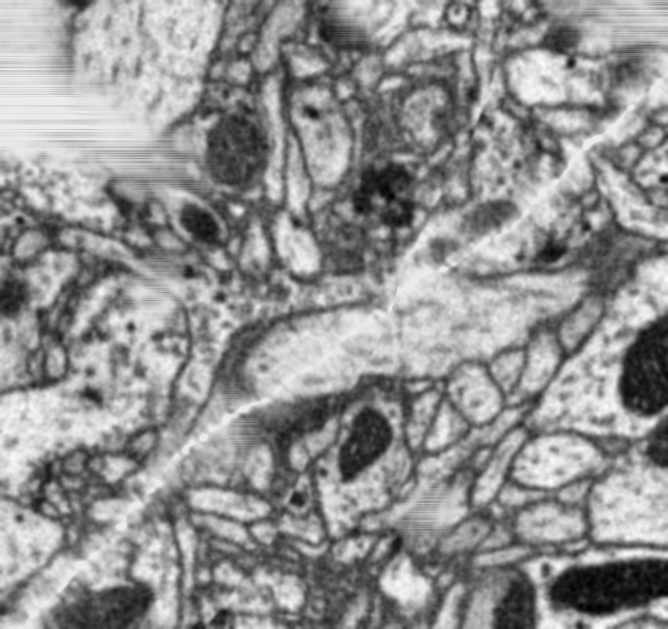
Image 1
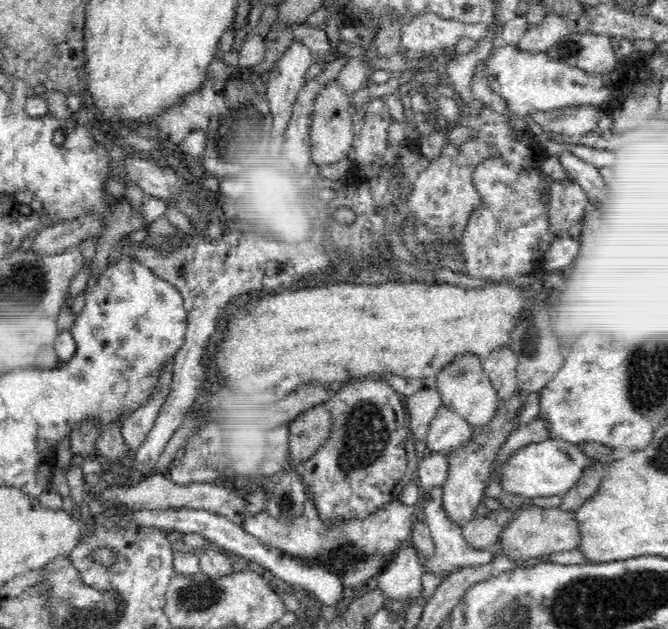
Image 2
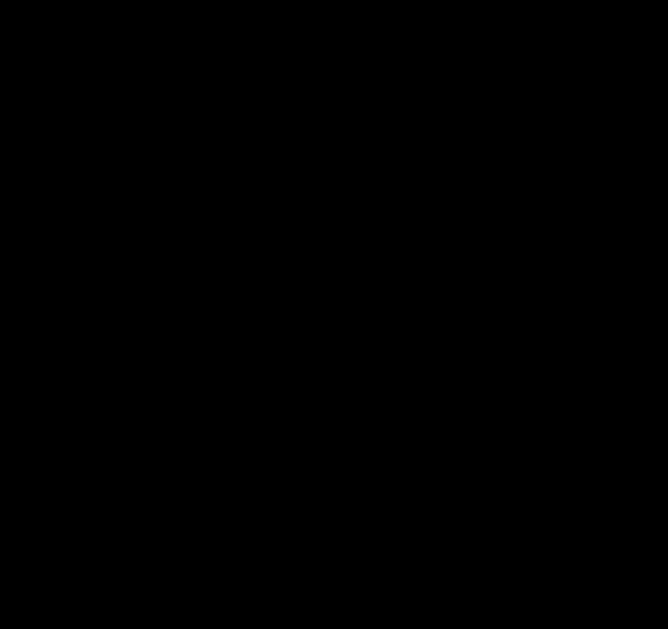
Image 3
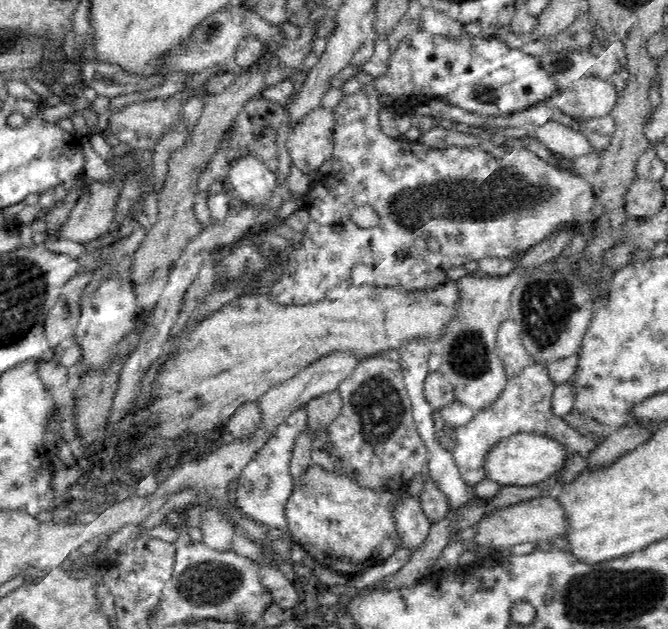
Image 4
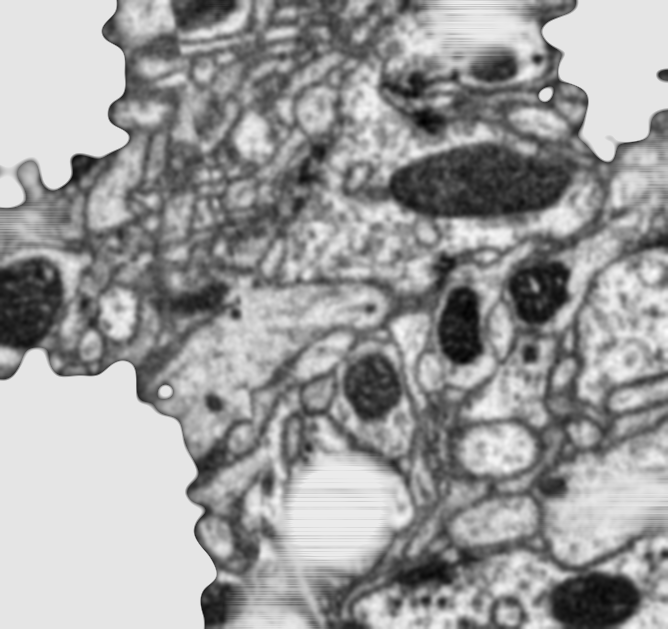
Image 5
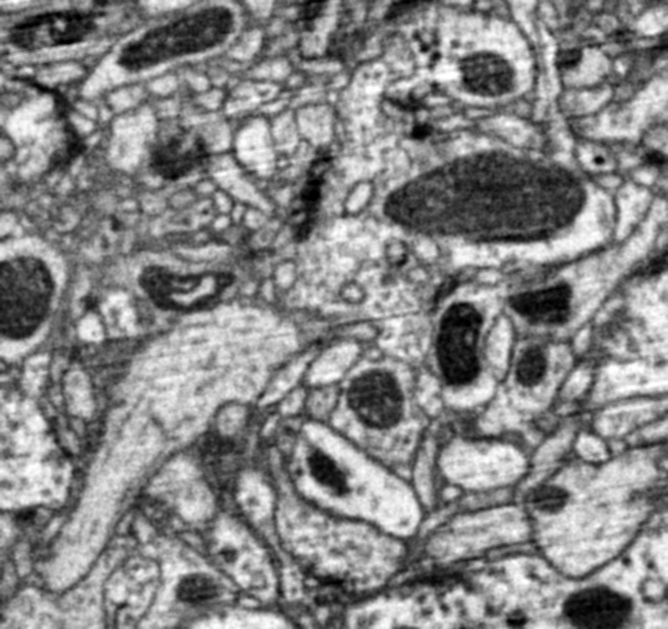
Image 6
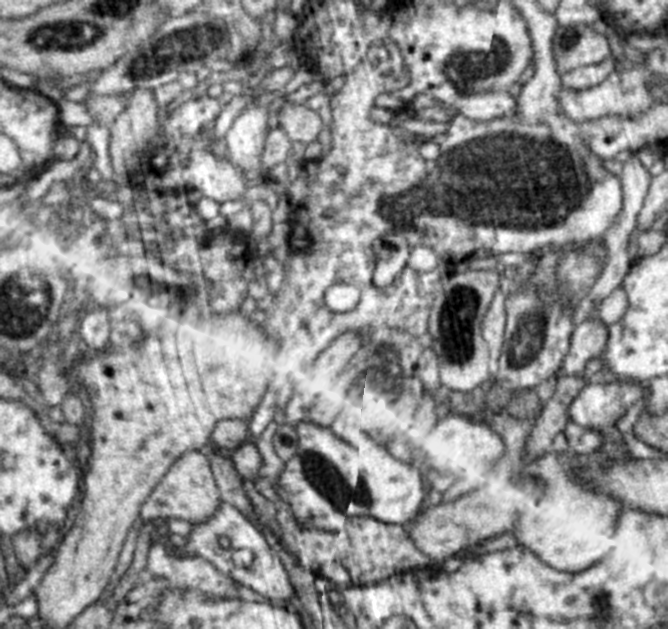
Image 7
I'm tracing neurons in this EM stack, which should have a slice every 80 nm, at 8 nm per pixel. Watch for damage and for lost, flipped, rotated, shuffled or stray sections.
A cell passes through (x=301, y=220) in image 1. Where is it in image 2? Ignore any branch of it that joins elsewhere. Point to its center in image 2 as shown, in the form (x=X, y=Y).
(x=297, y=149)

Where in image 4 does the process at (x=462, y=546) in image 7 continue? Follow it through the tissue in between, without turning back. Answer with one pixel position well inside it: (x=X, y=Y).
(x=538, y=521)

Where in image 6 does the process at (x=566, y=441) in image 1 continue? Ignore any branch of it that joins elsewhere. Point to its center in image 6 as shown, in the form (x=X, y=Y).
(x=476, y=465)

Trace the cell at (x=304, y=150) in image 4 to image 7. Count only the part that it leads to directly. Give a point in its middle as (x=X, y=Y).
(x=304, y=125)

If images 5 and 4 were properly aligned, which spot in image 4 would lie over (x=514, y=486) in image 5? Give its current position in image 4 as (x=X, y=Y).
(x=527, y=491)

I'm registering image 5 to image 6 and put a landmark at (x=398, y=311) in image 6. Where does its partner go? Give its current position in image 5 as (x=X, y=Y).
(x=401, y=290)

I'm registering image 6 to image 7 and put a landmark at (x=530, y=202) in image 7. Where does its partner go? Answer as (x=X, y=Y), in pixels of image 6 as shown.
(x=531, y=217)

